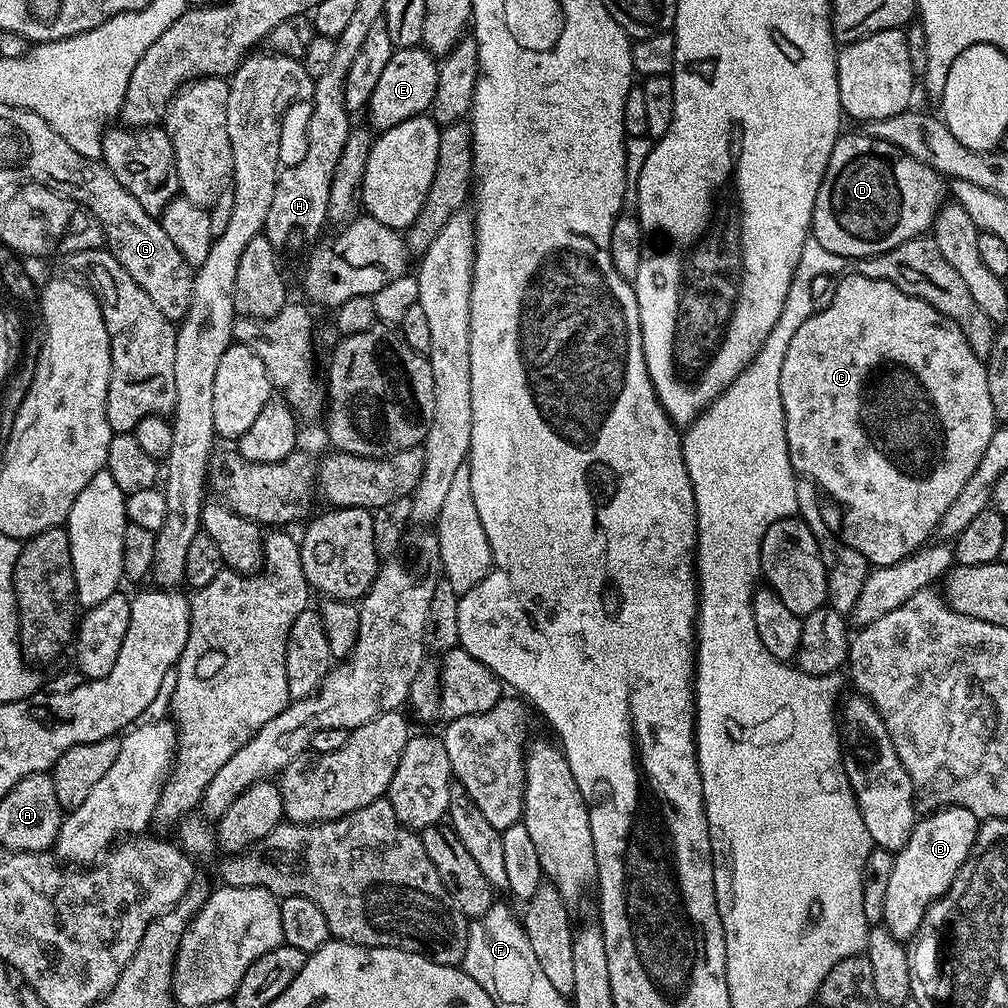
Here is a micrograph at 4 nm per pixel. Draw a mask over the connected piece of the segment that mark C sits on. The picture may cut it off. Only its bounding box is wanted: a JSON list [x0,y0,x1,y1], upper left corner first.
[780,274,998,568]

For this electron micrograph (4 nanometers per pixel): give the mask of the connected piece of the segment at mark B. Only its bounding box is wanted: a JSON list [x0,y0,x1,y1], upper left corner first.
[882,808,981,942]

